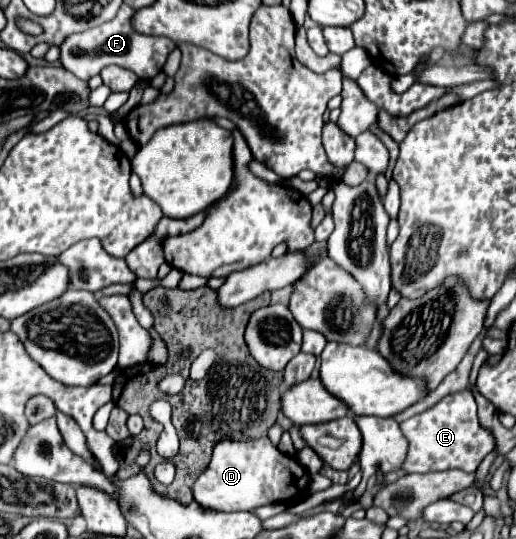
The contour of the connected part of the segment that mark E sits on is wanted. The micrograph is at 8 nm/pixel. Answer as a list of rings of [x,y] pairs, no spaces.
[[[471,390],[447,394],[433,408],[401,422],[401,430],[409,440],[409,454],[403,464],[405,472],[427,472],[427,470],[449,470],[449,468],[475,472],[481,460],[495,446],[491,432],[479,426],[477,404]]]

